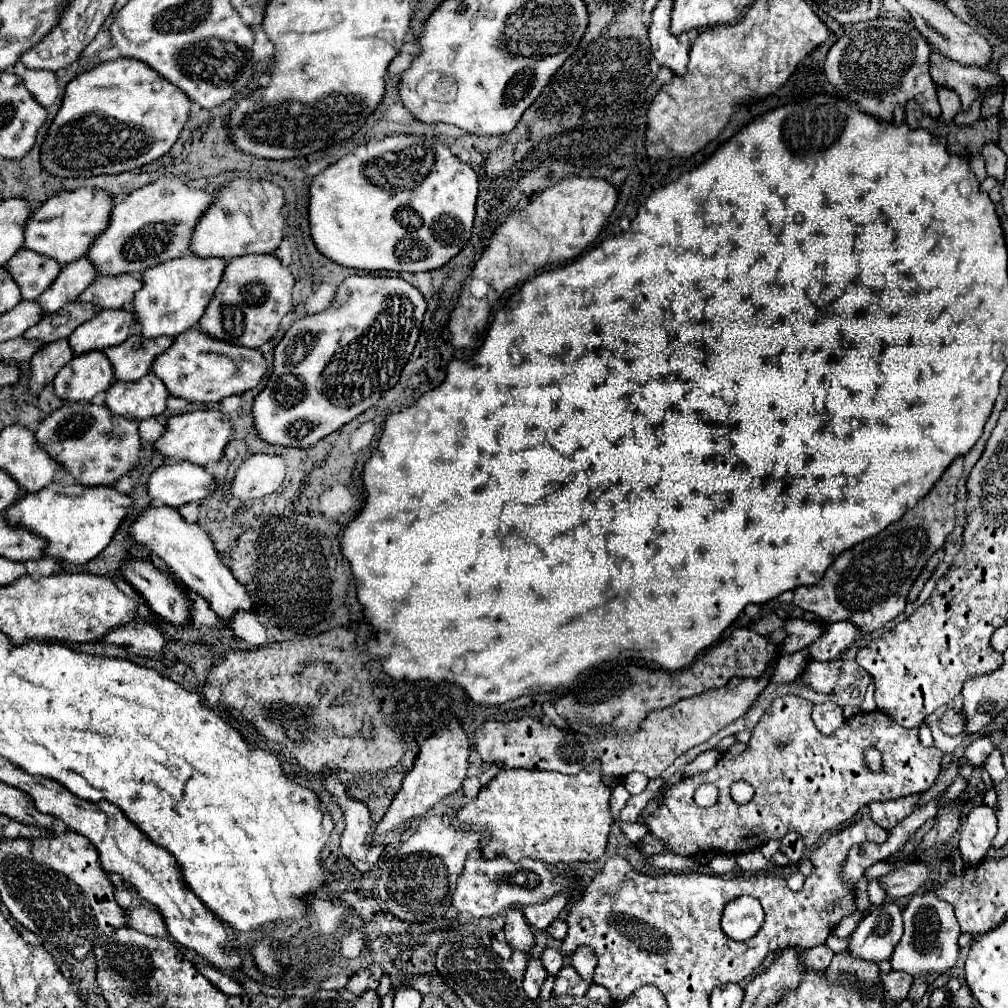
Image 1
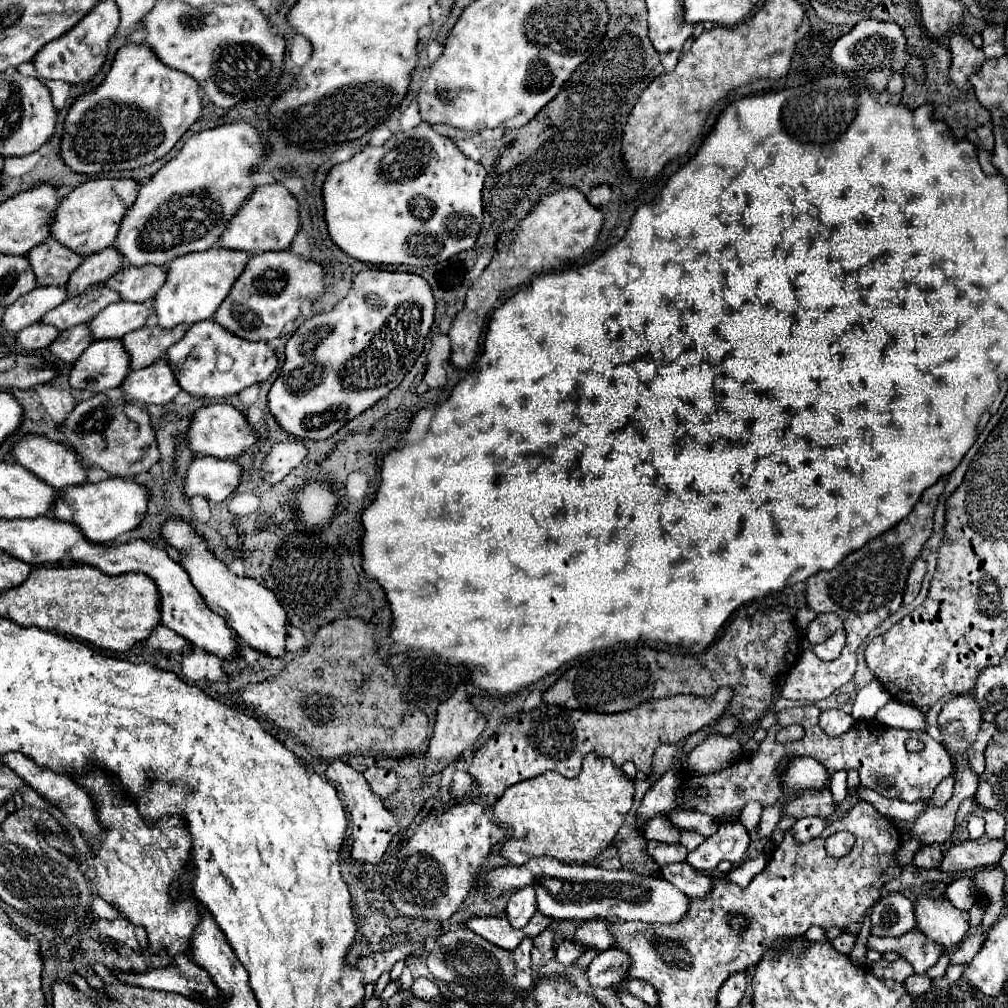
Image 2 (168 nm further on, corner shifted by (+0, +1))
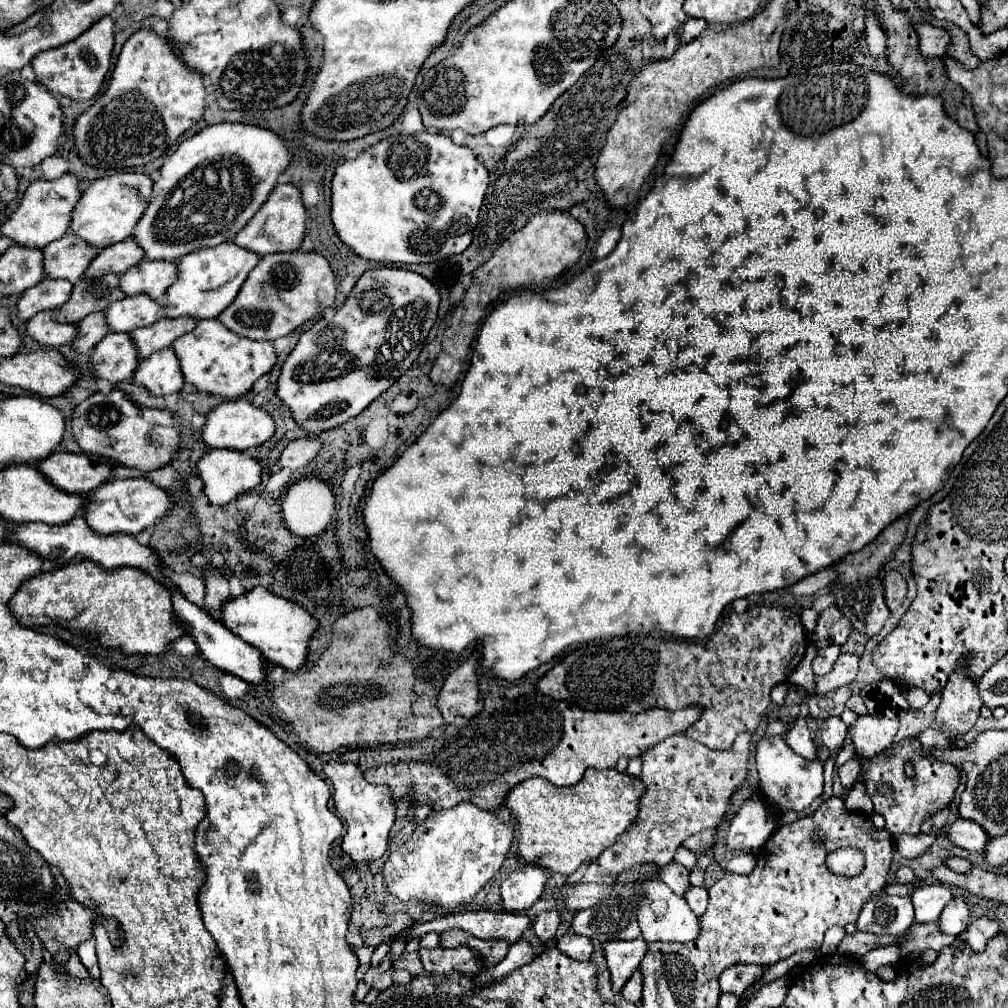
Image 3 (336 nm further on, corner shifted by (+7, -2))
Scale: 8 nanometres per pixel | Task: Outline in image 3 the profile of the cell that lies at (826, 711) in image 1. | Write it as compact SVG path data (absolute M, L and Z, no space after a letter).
M832 716L824 722L824 728L822 728L822 742L824 746L832 752L832 754L838 754L842 750L842 744L844 744L844 736L846 736L846 724L838 718L838 716Z

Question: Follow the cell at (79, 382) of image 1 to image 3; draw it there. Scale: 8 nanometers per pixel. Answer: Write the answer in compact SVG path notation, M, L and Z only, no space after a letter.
M108 332L94 348L92 366L98 378L110 380L112 384L130 380L140 364L138 350L126 332Z

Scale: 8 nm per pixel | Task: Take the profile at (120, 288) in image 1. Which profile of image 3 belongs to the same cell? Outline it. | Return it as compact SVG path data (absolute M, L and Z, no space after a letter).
M142 260L120 276L122 292L128 296L146 294L154 300L162 300L166 290L178 278L178 264L166 260Z

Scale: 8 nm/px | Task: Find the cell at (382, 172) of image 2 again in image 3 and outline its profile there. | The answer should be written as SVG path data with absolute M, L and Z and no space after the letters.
M426 130L414 136L390 136L336 168L332 178L332 222L340 240L366 260L382 264L436 262L462 254L470 246L486 190L488 170L468 146L458 146L452 138Z

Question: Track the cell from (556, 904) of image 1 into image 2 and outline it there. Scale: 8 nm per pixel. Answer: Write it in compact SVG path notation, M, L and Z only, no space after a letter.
M465 925L443 933L429 949L427 967L431 975L445 983L459 983L467 989L465 999L471 1005L487 1005L487 1007L511 1007L517 999L525 999L527 993L533 991L531 977L531 949L533 939L525 937L515 951L505 951Z

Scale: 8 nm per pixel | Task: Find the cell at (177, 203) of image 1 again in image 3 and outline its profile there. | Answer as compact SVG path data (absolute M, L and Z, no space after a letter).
M214 124L206 126L192 138L178 144L176 152L168 156L160 168L160 176L154 182L150 206L134 230L134 238L146 252L148 260L180 260L184 254L202 246L218 246L232 242L234 236L250 222L250 218L262 208L270 192L278 184L278 176L290 166L292 152L284 140L272 130L252 124Z

